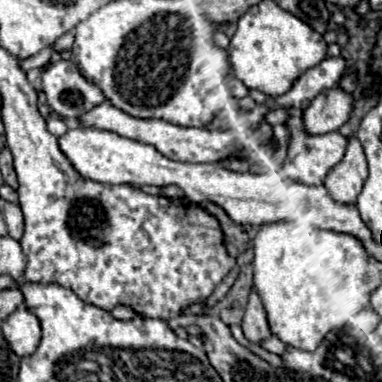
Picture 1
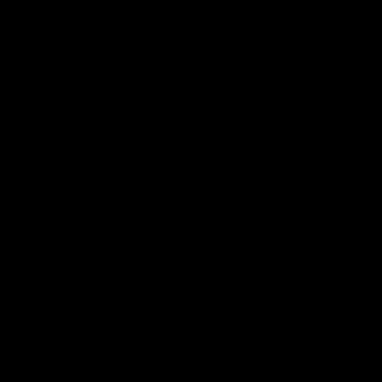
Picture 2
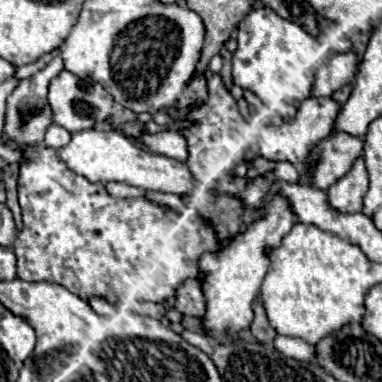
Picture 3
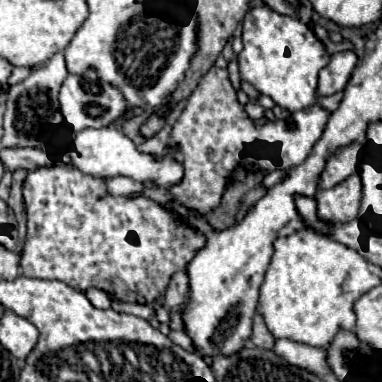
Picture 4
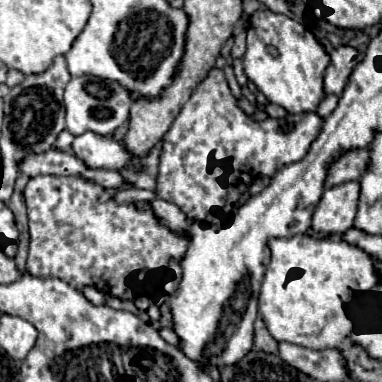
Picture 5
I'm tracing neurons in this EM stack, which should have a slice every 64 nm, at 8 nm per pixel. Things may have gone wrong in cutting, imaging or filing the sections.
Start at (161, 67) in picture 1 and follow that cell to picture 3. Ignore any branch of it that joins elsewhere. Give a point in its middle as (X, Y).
(144, 52)

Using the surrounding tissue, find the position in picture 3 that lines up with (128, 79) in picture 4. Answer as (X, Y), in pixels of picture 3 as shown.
(125, 82)

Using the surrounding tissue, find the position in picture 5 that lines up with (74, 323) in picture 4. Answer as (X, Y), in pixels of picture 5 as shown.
(74, 323)

